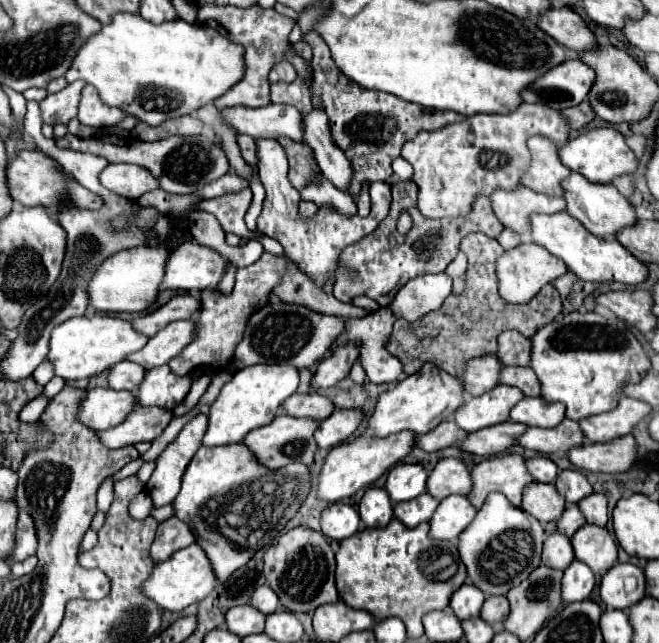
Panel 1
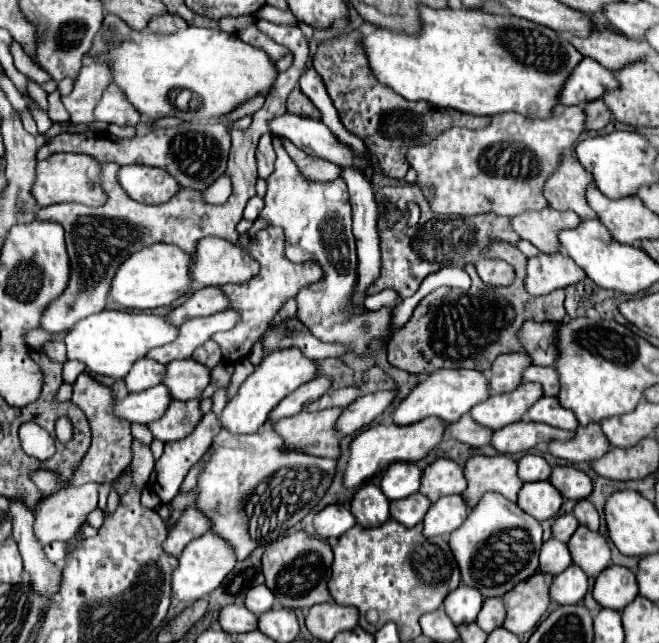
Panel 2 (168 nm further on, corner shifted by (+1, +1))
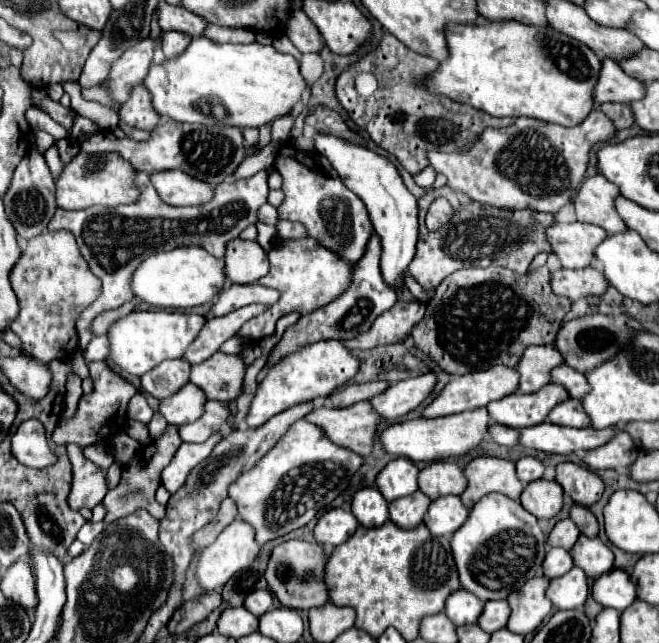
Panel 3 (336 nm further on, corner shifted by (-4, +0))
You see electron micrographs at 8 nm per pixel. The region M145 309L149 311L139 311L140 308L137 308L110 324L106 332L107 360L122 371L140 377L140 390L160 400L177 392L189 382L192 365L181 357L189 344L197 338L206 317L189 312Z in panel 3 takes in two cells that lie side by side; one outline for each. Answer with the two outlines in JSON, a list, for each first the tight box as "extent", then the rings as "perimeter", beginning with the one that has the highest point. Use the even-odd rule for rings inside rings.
[{"extent":[107,308,206,377],"perimeter":[[[145,308],[149,311],[134,309],[110,324],[107,329],[108,354],[107,360],[120,367],[122,371],[136,377],[151,371],[153,367],[165,360],[180,359],[189,344],[197,338],[205,324],[206,317],[189,312],[168,311]]]},{"extent":[140,358,192,400],"perimeter":[[[181,358],[165,360],[141,375],[140,390],[158,400],[163,399],[189,382],[190,367],[192,365]]]}]

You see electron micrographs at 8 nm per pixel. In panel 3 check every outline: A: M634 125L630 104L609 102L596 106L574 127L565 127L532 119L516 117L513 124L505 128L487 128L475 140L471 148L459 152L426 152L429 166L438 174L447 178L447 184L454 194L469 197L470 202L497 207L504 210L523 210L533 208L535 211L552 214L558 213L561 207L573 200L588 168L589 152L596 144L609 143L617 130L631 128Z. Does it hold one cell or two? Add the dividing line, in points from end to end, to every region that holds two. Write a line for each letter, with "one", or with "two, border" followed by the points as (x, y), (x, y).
A: two, border (598, 106), (608, 118), (616, 130)

